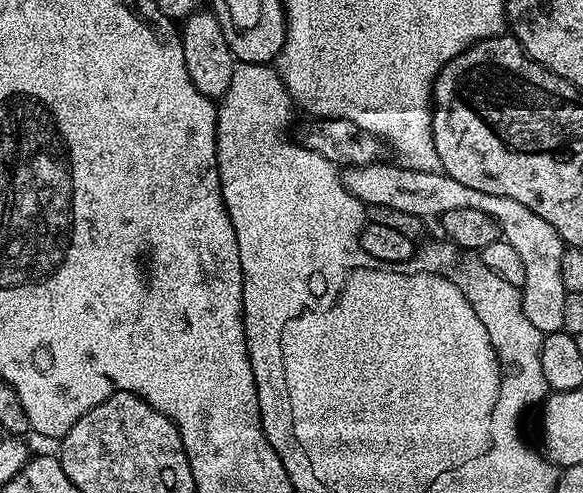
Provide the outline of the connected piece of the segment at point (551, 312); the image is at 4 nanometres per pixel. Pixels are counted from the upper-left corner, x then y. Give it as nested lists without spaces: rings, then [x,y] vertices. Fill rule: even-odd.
[[[379,161],[369,163],[366,167],[348,167],[341,172],[342,183],[350,193],[367,208],[384,207],[397,209],[403,213],[412,213],[424,221],[441,217],[444,213],[452,213],[452,209],[480,209],[480,213],[488,213],[498,222],[502,238],[516,253],[520,253],[520,261],[524,261],[524,285],[521,287],[522,308],[524,317],[536,325],[543,333],[561,331],[564,325],[564,301],[567,291],[564,280],[560,277],[560,257],[564,244],[560,233],[528,209],[528,205],[520,205],[520,201],[512,201],[512,197],[496,197],[496,193],[480,193],[480,189],[468,189],[468,185],[460,185],[450,175],[437,171],[417,171],[399,165],[397,162]]]

